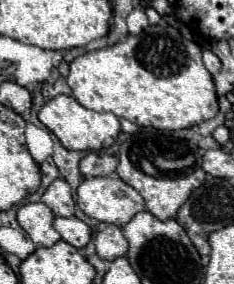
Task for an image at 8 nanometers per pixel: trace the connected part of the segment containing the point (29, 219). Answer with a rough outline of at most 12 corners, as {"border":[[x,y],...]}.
{"border":[[38,204],[18,208],[18,224],[34,246],[52,246],[60,234],[52,210]]}

